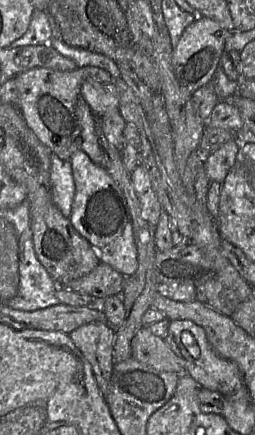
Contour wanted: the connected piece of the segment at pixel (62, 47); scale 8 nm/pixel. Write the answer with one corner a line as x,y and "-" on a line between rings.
60,33
59,37
52,37
49,45
62,56
73,60
78,68
96,66
106,70
113,79
120,77
117,63
111,58
86,49
72,47
64,43

